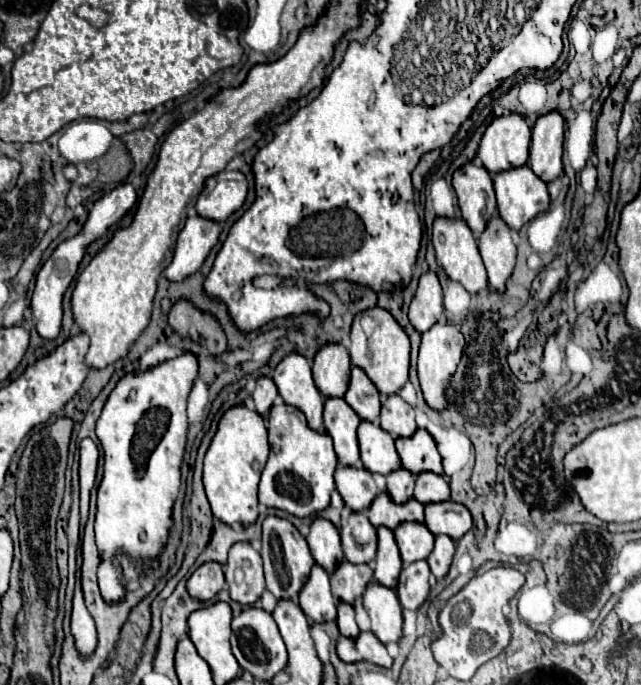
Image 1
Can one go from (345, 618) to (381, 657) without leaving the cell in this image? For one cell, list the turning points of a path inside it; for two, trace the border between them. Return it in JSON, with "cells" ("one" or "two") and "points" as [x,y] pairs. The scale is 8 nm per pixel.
{"cells":"two","points":[[341,635],[347,636],[348,639],[355,639],[360,632]]}

